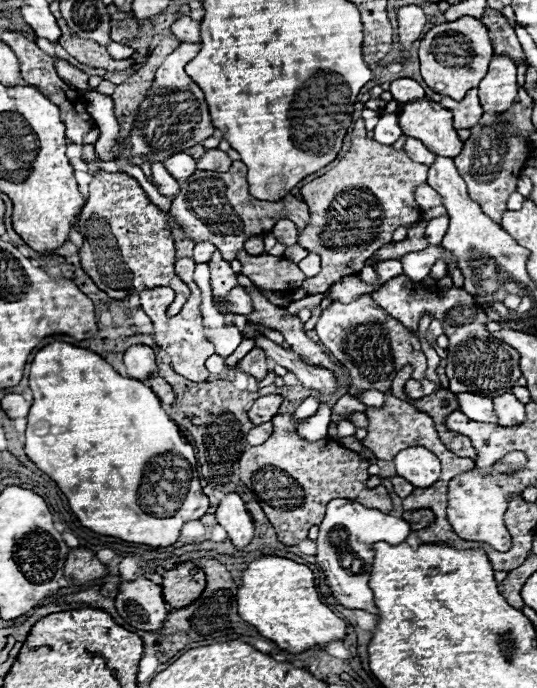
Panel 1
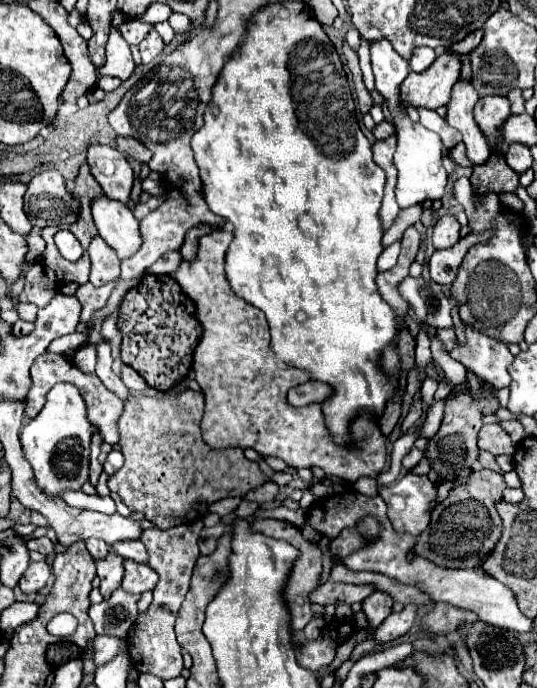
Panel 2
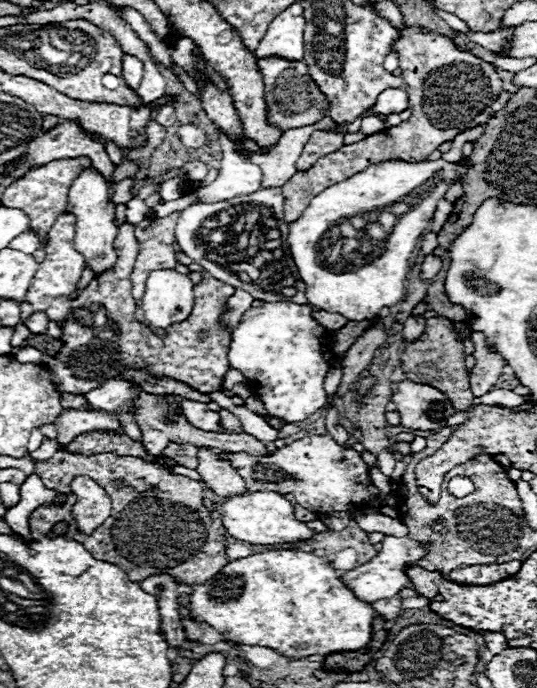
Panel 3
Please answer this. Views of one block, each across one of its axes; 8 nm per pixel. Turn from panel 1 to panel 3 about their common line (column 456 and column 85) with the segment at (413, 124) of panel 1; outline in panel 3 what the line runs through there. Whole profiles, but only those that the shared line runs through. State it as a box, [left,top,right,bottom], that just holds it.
[2,120,114,182]

